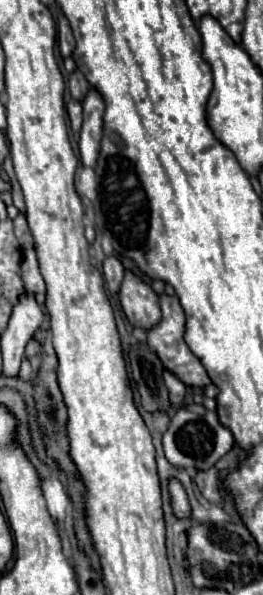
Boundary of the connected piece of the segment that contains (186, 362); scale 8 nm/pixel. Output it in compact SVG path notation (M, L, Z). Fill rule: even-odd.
M162 294L160 296L160 310L162 310L162 318L158 324L154 324L148 330L148 342L150 346L154 346L154 350L158 350L158 356L162 358L164 366L168 372L172 372L178 380L182 380L186 386L196 386L196 388L206 388L210 384L210 378L204 370L204 366L198 362L198 358L192 354L192 350L188 348L186 340L184 340L184 332L186 332L186 316L184 310L180 306L180 300L176 296L168 296Z

